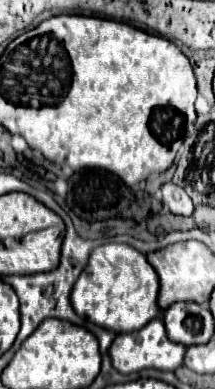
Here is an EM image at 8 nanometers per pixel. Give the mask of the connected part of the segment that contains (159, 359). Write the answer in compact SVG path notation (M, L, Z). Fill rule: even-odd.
M156 317L146 327L134 331L134 333L118 333L112 347L110 347L110 357L112 357L112 365L120 373L134 373L134 371L142 371L142 369L174 371L176 367L182 365L184 351L186 351L186 347L182 343L174 343L166 337L162 319Z

